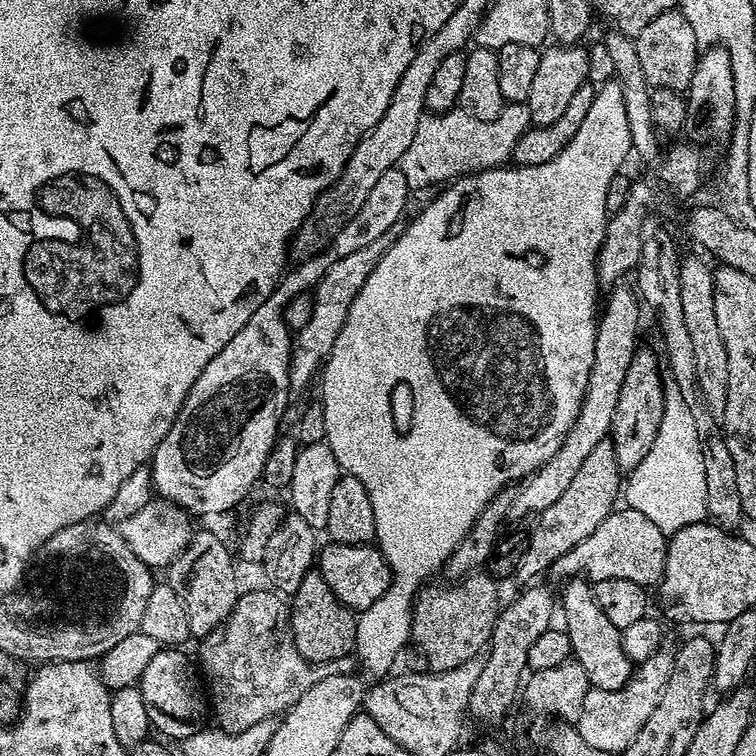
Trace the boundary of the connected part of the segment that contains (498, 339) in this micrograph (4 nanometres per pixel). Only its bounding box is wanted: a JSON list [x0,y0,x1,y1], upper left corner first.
[319,82,633,678]

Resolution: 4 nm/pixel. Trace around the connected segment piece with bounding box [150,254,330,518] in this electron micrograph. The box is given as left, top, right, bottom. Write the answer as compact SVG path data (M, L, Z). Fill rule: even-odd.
M321 254L311 256L308 260L300 260L297 268L289 267L280 277L275 290L250 314L250 322L222 346L222 350L198 374L194 386L190 386L190 394L186 394L186 402L176 415L166 438L156 447L150 461L150 483L155 495L161 500L169 500L177 504L193 517L220 516L231 508L236 508L252 492L252 487L264 475L266 458L276 445L278 433L281 431L280 419L284 416L284 407L288 404L288 366L292 362L293 333L284 320L284 308L295 296L303 296L315 289L316 283L326 274L330 263L329 257Z

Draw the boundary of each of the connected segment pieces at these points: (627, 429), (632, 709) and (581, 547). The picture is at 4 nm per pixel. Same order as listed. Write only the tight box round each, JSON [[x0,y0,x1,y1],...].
[[610,350,666,469],[574,650,673,754],[550,506,669,586]]

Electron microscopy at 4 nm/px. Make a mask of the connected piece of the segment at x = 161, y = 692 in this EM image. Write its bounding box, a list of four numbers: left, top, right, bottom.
[138,650,210,742]

